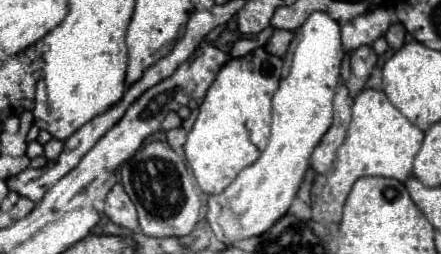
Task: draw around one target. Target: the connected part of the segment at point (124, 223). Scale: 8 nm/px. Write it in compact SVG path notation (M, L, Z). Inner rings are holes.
M116 183L108 191L108 195L104 199L104 215L120 227L126 227L132 231L138 229L138 217L136 217L134 203L130 201L130 197L126 195L126 191L122 189L120 183Z

